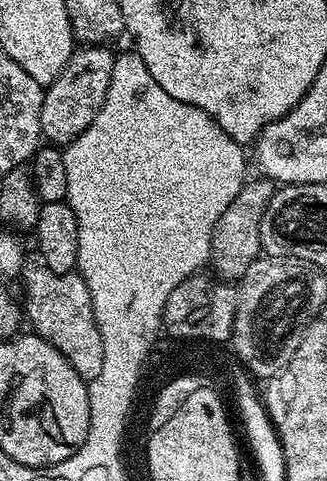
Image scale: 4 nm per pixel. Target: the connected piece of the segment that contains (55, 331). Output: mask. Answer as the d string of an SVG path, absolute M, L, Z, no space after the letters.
M35 252L28 253L24 257L22 278L23 294L27 297L25 318L29 326L31 322L30 329L34 333L40 334L45 340L49 340L49 344L53 344L53 348L57 348L57 352L61 352L61 356L65 356L65 360L69 360L69 364L73 364L73 370L77 372L77 376L81 376L84 382L91 383L101 372L101 364L105 361L105 348L101 340L101 332L97 328L97 320L93 316L93 304L85 280L77 272L70 274L53 272L53 268L46 266L43 259Z

